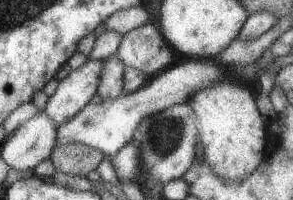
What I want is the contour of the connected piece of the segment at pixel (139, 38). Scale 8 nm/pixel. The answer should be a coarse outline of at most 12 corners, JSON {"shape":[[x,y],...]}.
{"shape":[[152,21],[125,34],[116,55],[149,78],[174,63]]}

